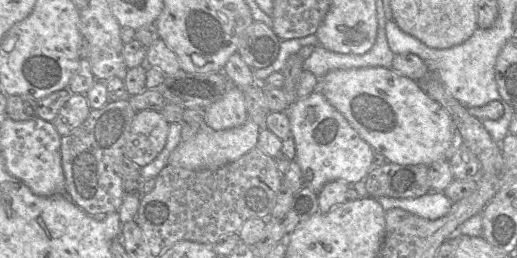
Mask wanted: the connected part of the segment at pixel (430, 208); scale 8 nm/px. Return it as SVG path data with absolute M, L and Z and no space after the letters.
M430 191L427 194L413 199L395 199L379 197L376 199L385 211L400 208L428 220L437 220L450 211L453 203L444 192Z

